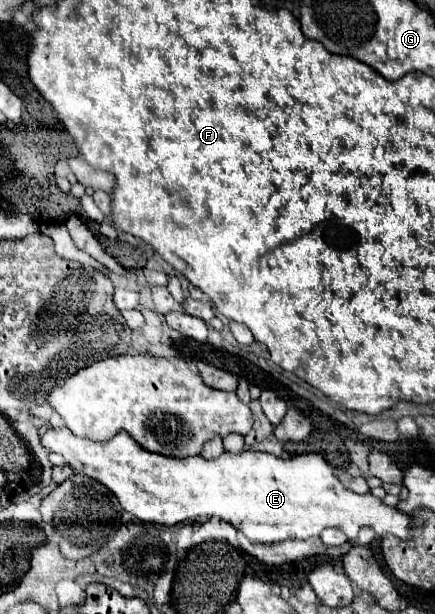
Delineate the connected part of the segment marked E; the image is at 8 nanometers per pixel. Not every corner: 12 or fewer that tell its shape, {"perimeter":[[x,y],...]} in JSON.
{"perimeter":[[125,431],[41,437],[127,513],[173,527],[213,515],[257,543],[411,519],[345,489],[315,453],[213,461]]}

